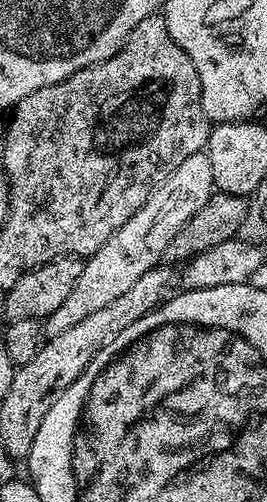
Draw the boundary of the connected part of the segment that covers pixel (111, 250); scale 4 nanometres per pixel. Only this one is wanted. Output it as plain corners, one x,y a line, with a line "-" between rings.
206,152
182,160
167,180
156,187
146,204
142,204
142,208
138,208
138,212
134,212
134,216
130,216
130,220
126,220
126,224
122,224
122,228
118,228
118,232
98,248
98,252
88,255
82,276
78,276
78,284
74,284
70,296
66,296
66,301
49,318
43,319
45,335
74,328
74,324
98,312
98,308
106,308
106,304
111,304
117,296
124,295
145,272
150,272
150,268
161,265
170,240
174,240
182,224
186,224
194,212
202,209
202,204
210,200
215,190
214,171
210,169
210,156

